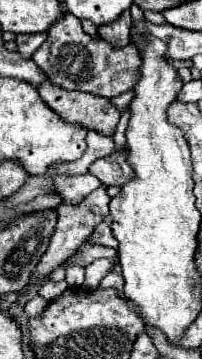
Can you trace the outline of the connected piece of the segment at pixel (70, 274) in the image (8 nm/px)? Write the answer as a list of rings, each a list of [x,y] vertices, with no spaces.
[[[68,266],[66,268],[66,282],[70,288],[80,288],[84,282],[84,268],[82,266]]]

